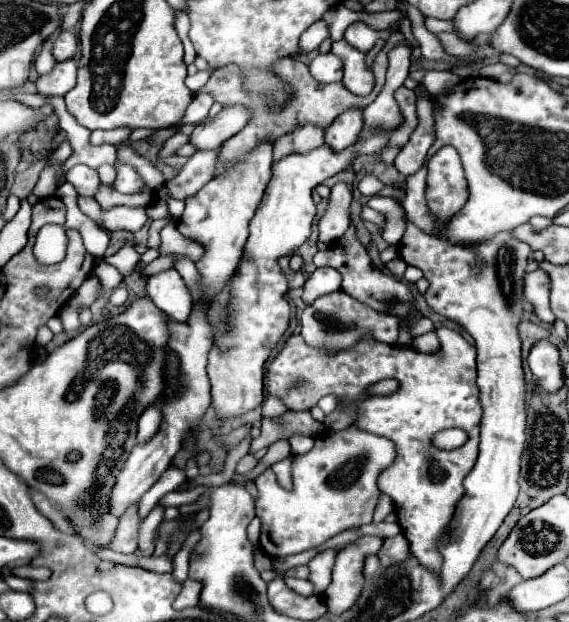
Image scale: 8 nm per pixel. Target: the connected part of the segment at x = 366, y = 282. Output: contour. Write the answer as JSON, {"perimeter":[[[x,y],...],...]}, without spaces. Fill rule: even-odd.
{"perimeter":[[[350,225],[348,231],[338,241],[328,245],[326,251],[318,251],[314,255],[314,265],[316,267],[334,267],[334,269],[338,269],[340,275],[342,275],[342,291],[348,293],[350,297],[354,297],[356,301],[376,309],[376,311],[388,309],[392,305],[392,301],[410,301],[410,303],[414,301],[408,285],[404,285],[402,281],[382,273],[378,267],[372,265],[368,251],[356,239],[356,227],[354,225]]]}

